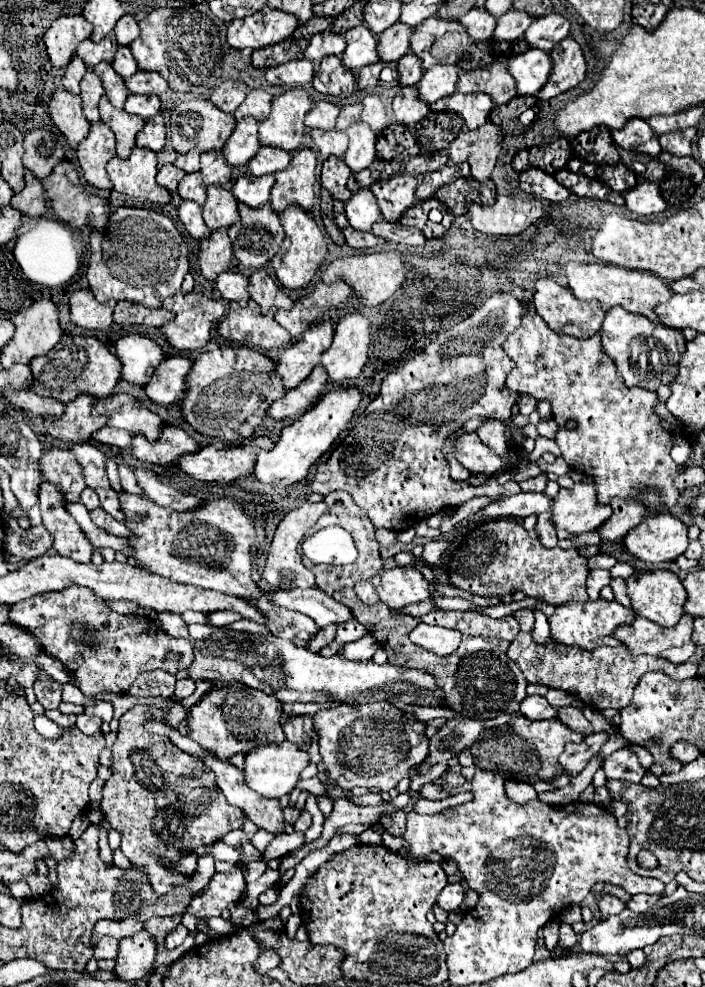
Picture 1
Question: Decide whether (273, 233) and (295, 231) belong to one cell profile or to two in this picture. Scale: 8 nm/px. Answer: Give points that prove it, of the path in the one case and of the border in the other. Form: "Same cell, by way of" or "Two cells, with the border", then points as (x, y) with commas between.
Two cells, with the border (271, 262), (272, 258), (280, 251), (285, 238), (285, 230), (280, 222), (278, 213)

